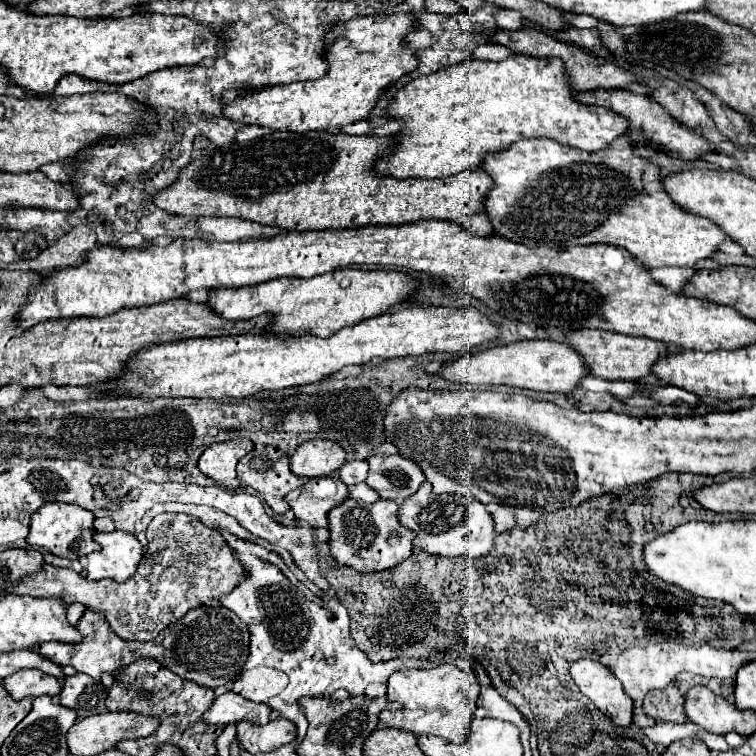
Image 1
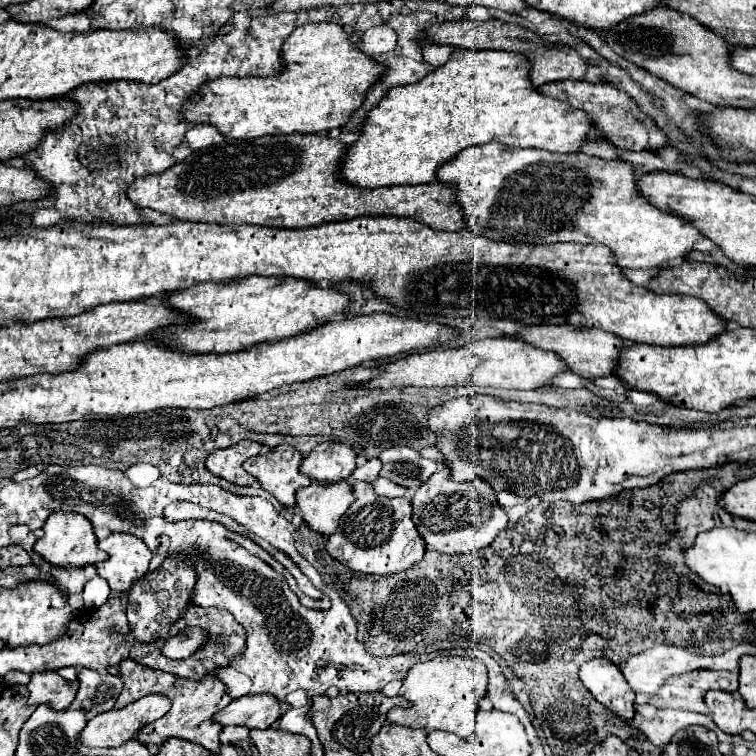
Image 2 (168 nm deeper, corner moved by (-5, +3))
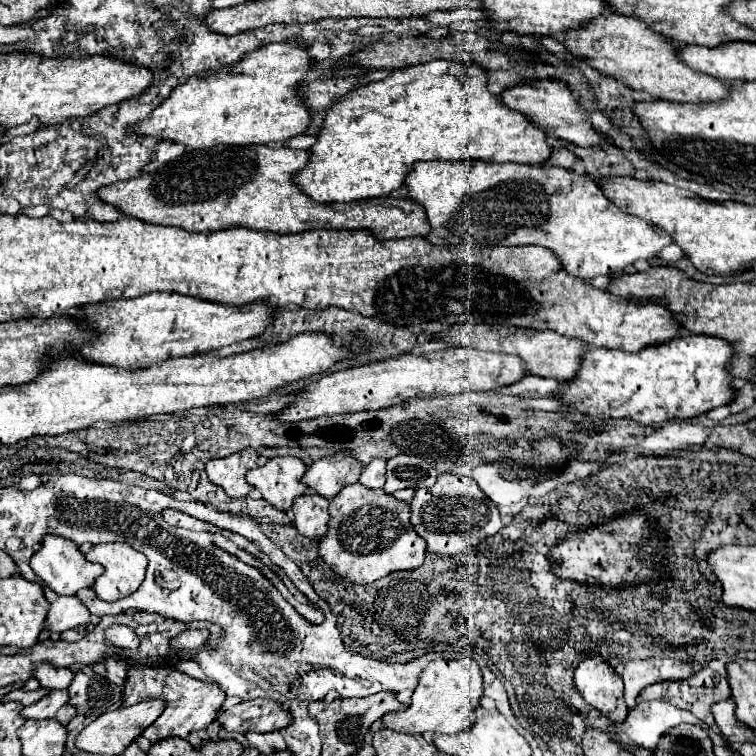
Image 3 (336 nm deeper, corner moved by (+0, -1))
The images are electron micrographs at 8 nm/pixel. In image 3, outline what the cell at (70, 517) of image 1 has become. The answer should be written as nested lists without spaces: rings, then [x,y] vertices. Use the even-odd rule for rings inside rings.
[[[59,536],[43,538],[39,552],[35,552],[31,558],[31,568],[57,594],[77,594],[81,588],[93,586],[95,578],[103,574],[103,566],[95,562],[87,562],[87,558],[81,554],[75,542],[71,542],[69,538],[59,538]]]

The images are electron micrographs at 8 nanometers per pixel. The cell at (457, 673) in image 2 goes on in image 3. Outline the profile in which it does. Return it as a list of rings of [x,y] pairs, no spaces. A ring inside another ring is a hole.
[[[457,658],[457,660],[433,660],[421,674],[417,688],[411,696],[411,704],[405,712],[389,712],[385,714],[383,726],[407,732],[407,734],[423,734],[423,732],[441,732],[441,734],[459,734],[471,726],[475,720],[475,708],[479,706],[479,698],[483,694],[483,680],[479,664],[473,658]]]

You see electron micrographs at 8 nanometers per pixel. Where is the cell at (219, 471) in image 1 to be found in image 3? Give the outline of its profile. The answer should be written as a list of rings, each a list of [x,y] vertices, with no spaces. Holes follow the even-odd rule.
[[[243,448],[241,452],[235,452],[231,456],[209,460],[205,464],[205,470],[213,484],[221,486],[229,496],[239,498],[239,496],[247,496],[253,490],[253,486],[247,484],[245,474],[247,470],[257,466],[257,458],[259,454],[253,448]]]

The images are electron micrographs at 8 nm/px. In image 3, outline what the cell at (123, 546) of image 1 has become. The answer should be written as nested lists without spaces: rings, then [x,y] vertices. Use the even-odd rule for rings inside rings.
[[[123,542],[97,544],[87,552],[87,560],[105,566],[105,572],[95,580],[93,590],[107,602],[129,596],[145,578],[147,558]]]

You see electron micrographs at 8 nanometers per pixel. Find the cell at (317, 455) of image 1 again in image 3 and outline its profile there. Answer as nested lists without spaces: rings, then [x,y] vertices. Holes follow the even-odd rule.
[[[347,454],[323,456],[313,462],[303,474],[301,482],[315,490],[319,496],[331,500],[343,486],[355,484],[359,480],[363,466]]]

